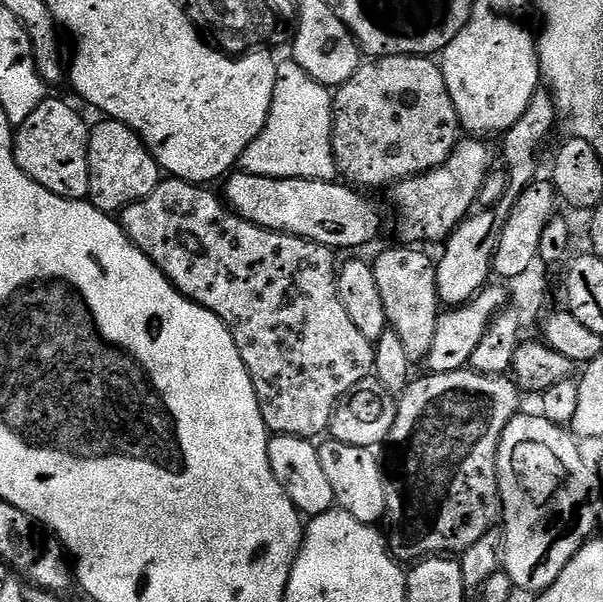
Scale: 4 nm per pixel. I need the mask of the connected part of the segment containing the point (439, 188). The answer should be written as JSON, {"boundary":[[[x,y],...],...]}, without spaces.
{"boundary":[[[458,140],[457,148],[445,160],[444,165],[440,165],[438,169],[420,173],[418,177],[409,177],[406,181],[397,182],[395,186],[397,229],[401,232],[402,239],[405,240],[402,242],[438,241],[438,243],[444,243],[460,227],[461,222],[474,212],[481,196],[483,179],[495,165],[492,151],[481,141],[484,140]]]}

